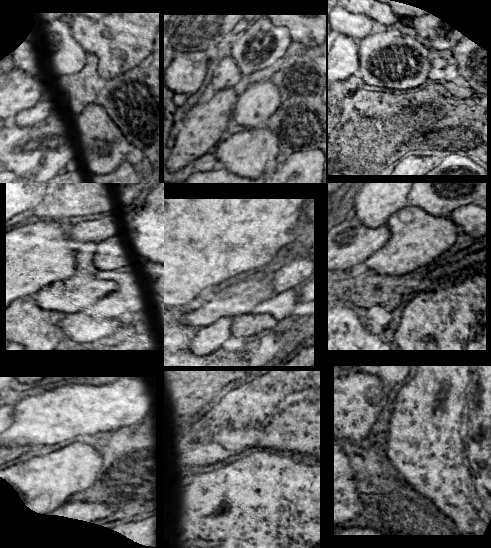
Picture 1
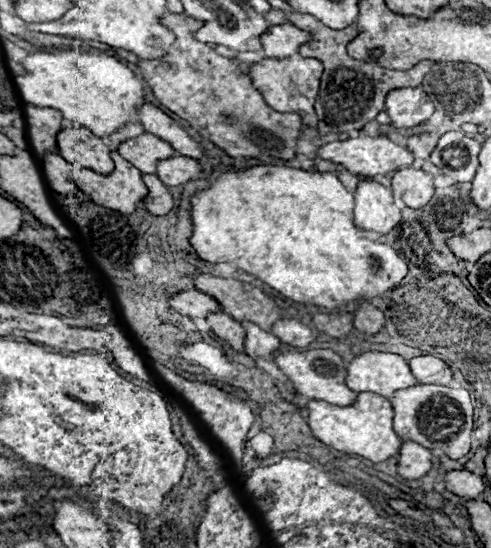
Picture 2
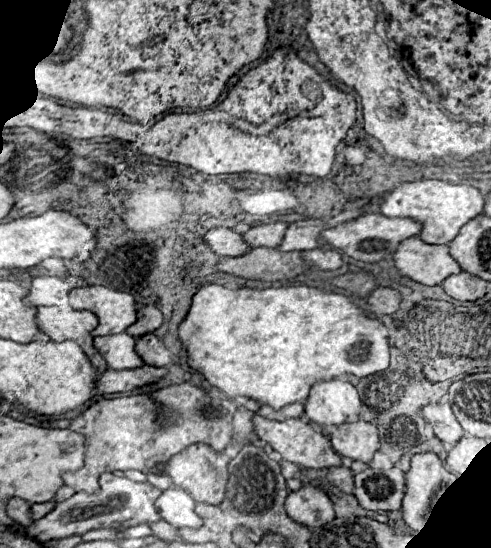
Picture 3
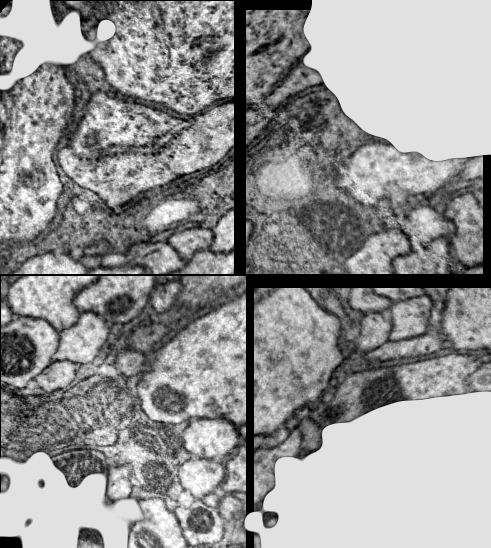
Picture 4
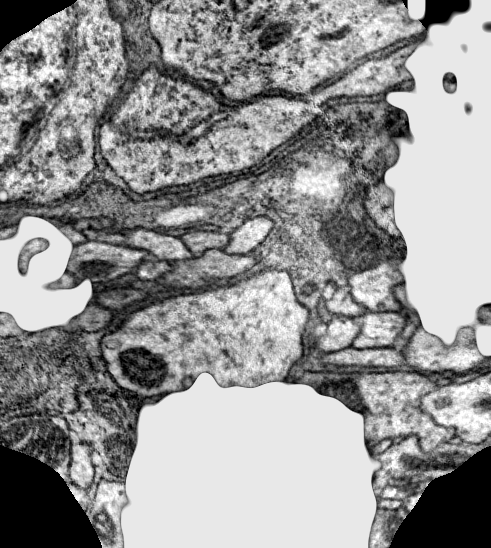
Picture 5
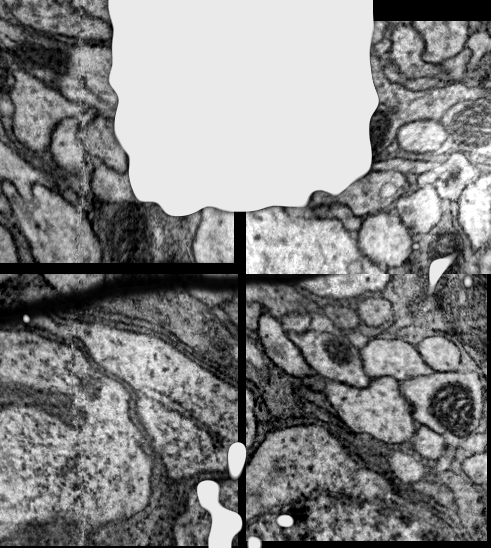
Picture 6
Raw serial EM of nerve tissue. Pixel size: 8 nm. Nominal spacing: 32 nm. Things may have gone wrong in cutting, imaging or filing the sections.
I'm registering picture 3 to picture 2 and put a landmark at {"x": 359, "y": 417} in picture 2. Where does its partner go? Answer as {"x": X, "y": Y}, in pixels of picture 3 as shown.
{"x": 431, "y": 216}

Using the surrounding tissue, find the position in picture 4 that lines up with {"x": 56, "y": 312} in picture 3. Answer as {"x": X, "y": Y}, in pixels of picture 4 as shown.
{"x": 430, "y": 248}

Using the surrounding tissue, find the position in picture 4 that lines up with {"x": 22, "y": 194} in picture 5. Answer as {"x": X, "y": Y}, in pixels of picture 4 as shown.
{"x": 6, "y": 234}

